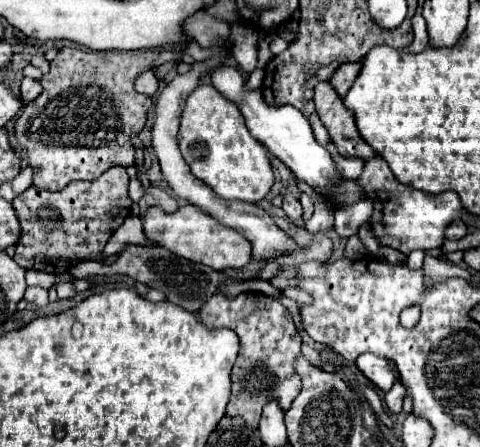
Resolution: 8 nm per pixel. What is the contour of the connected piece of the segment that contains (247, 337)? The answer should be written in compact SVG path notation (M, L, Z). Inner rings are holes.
M215 293L203 305L203 311L199 311L199 319L211 329L227 327L241 339L241 351L231 371L231 399L227 415L241 415L251 429L257 429L261 409L271 399L277 399L287 411L301 391L301 379L293 369L295 357L301 355L301 337L283 303L263 293L243 293L235 299Z

